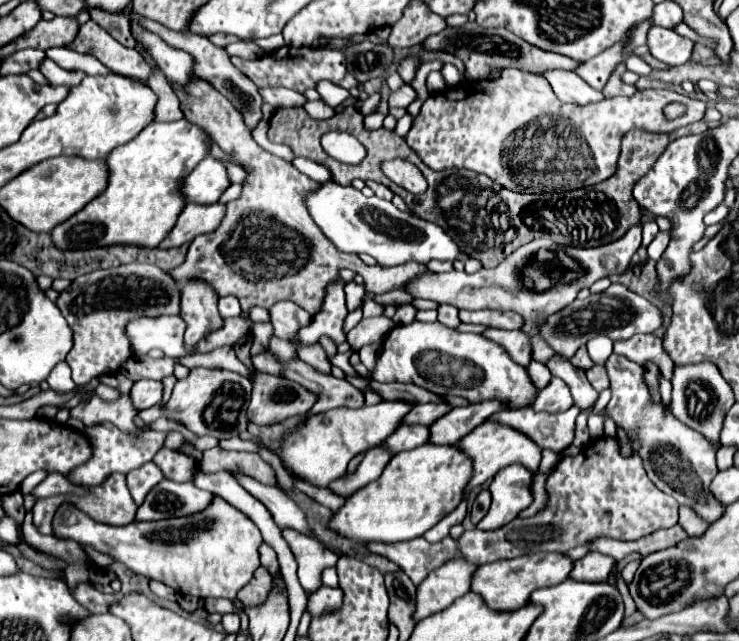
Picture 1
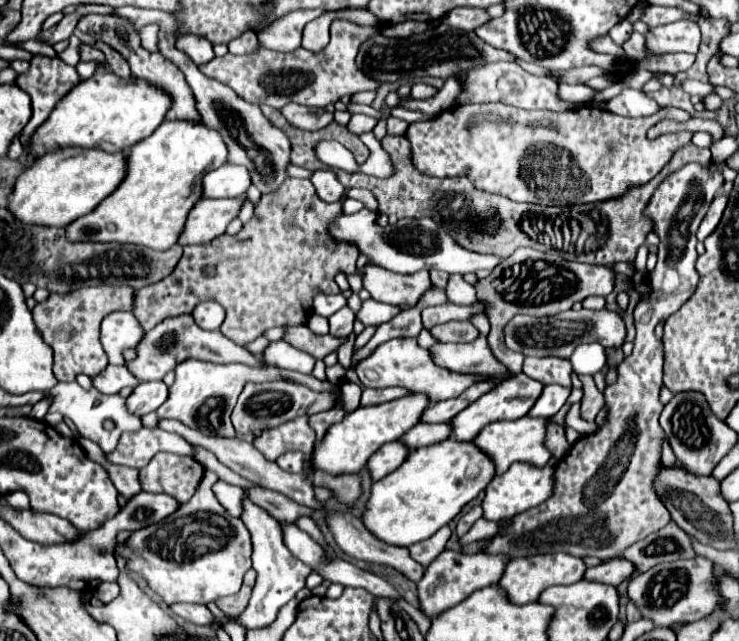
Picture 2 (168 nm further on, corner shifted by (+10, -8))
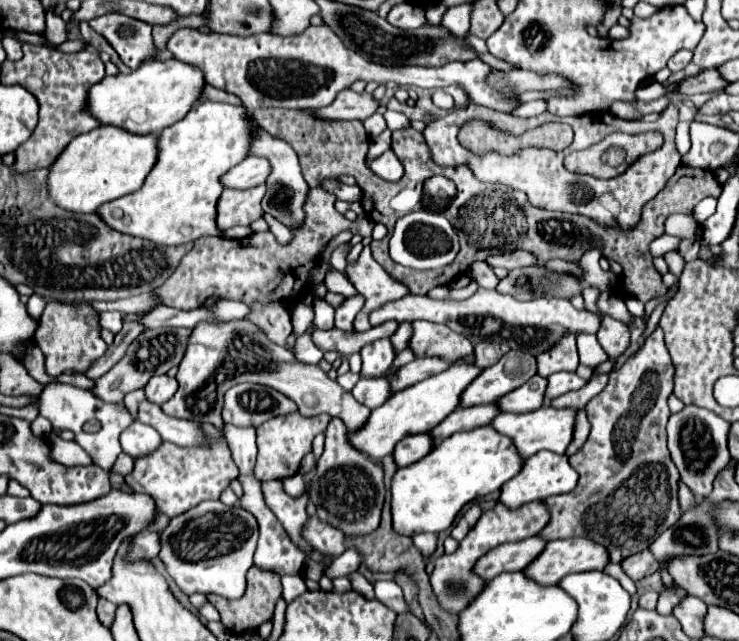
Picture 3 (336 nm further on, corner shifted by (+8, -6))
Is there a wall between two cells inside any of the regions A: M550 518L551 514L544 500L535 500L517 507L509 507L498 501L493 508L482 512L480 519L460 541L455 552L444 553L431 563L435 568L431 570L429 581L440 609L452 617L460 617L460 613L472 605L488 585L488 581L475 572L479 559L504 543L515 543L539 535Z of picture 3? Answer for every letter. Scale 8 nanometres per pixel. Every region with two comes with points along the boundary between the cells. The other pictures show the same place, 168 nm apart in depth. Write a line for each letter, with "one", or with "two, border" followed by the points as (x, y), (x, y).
A: one

